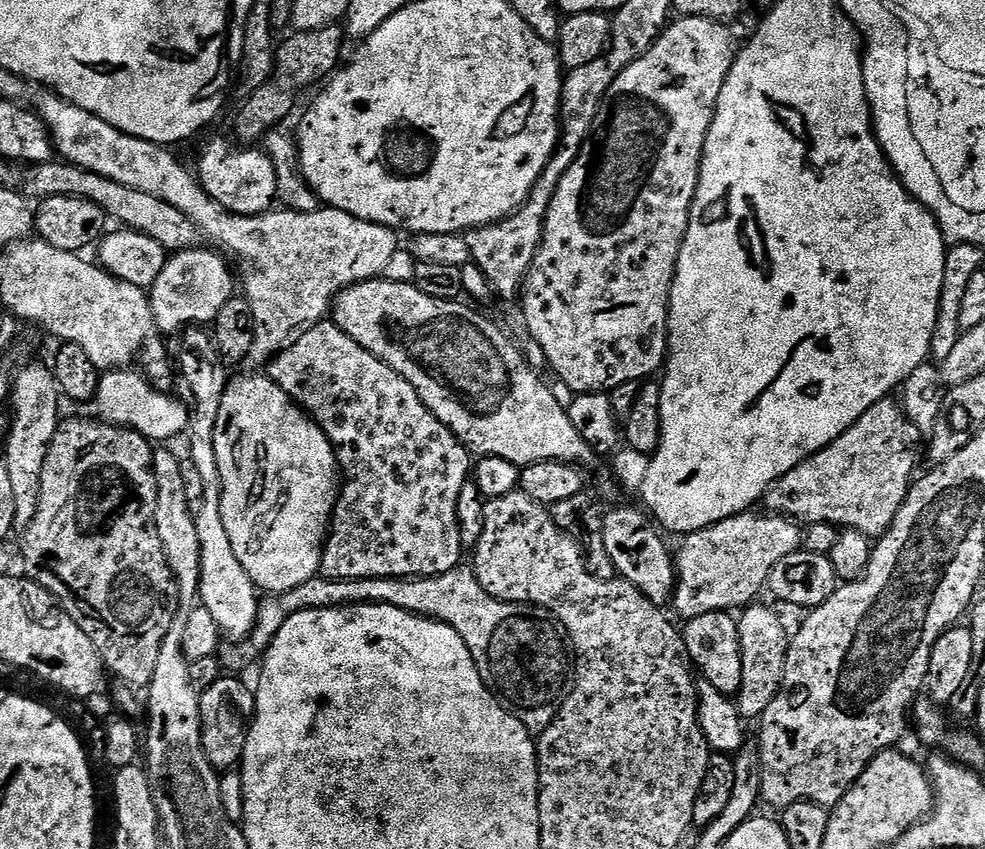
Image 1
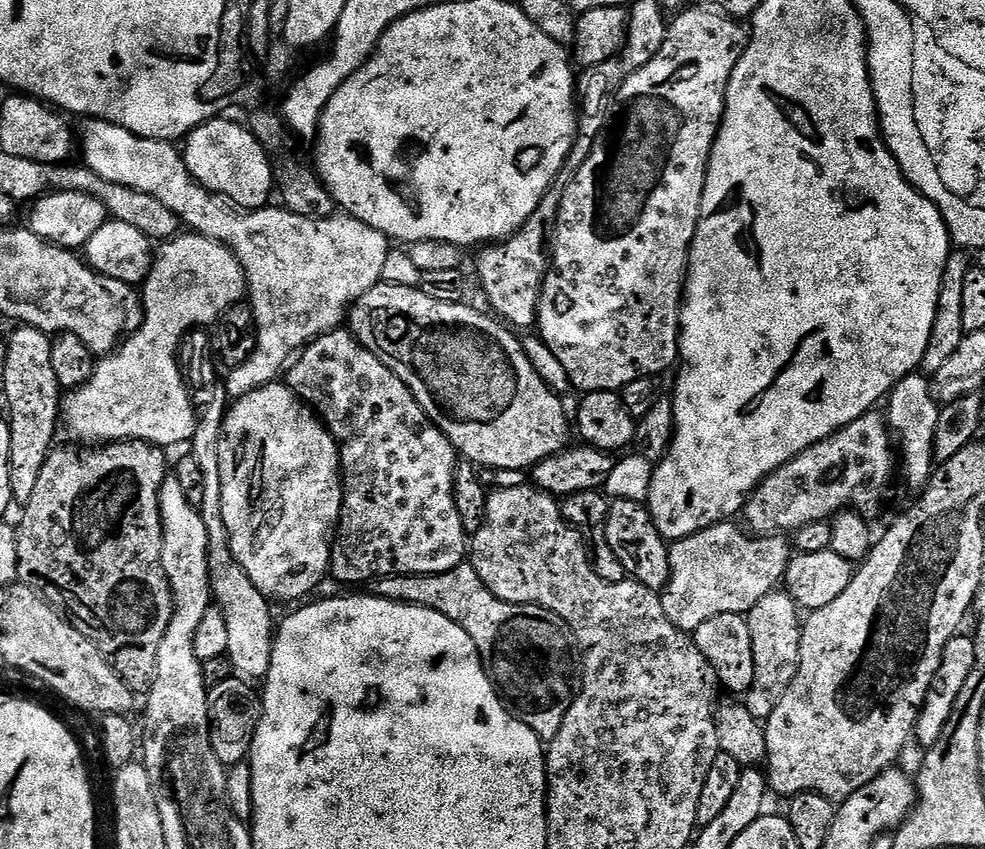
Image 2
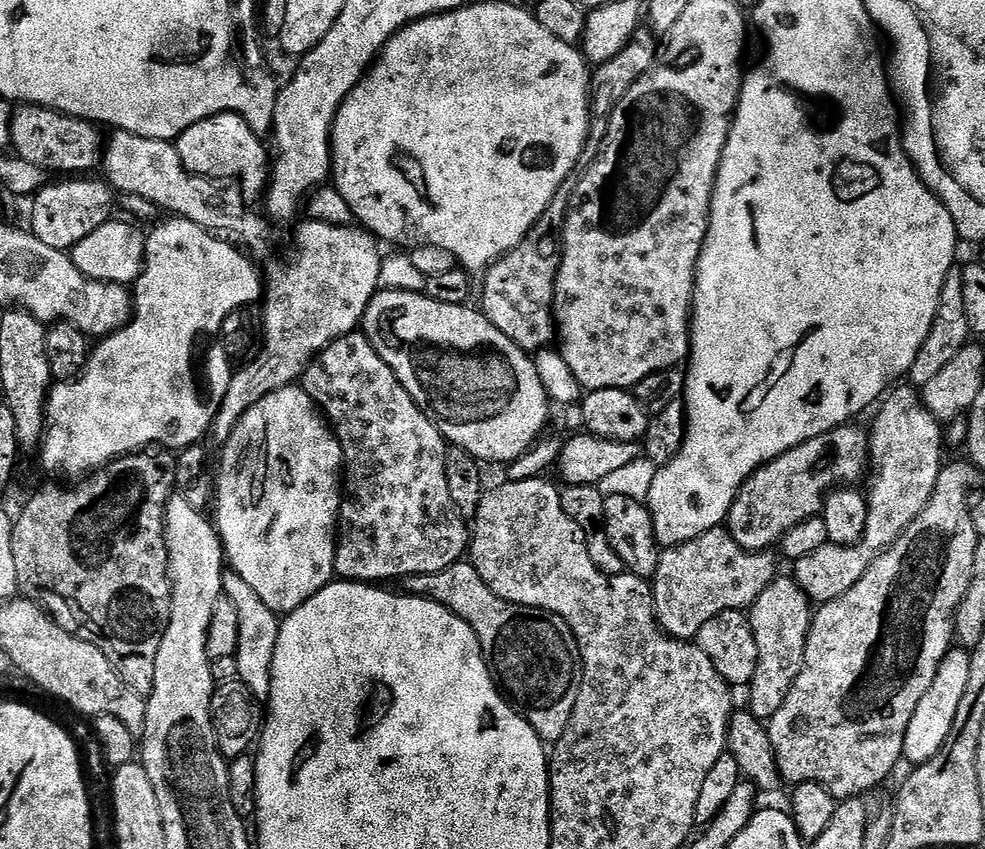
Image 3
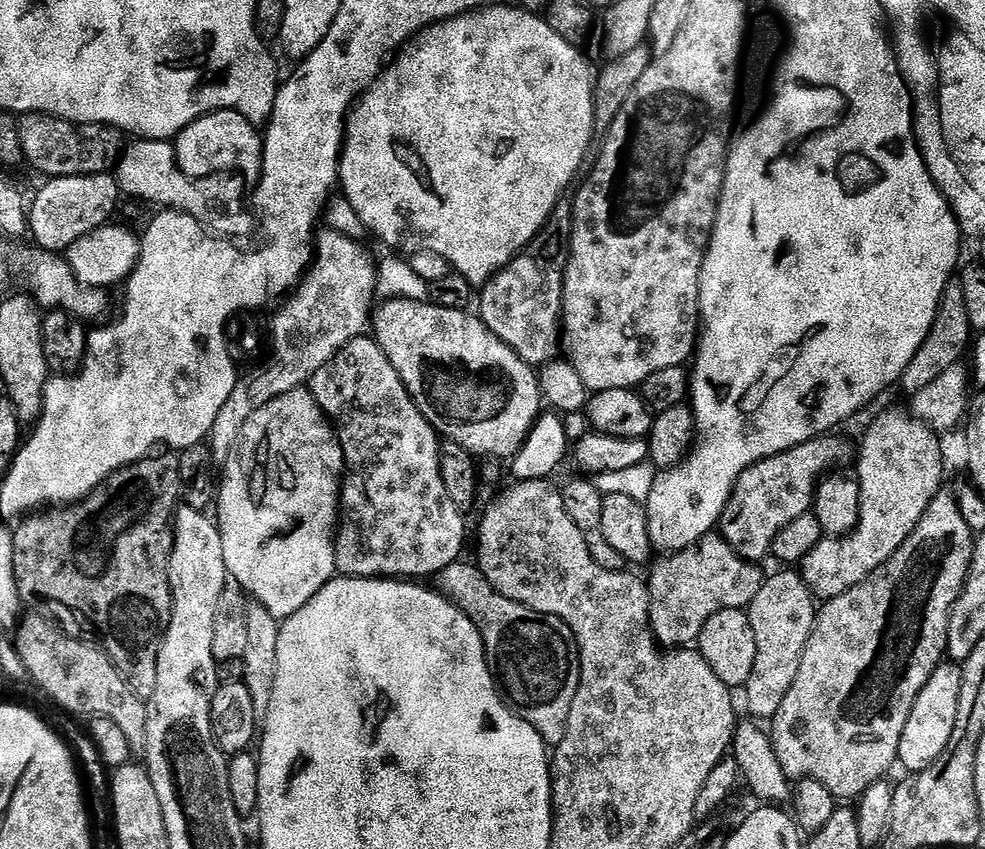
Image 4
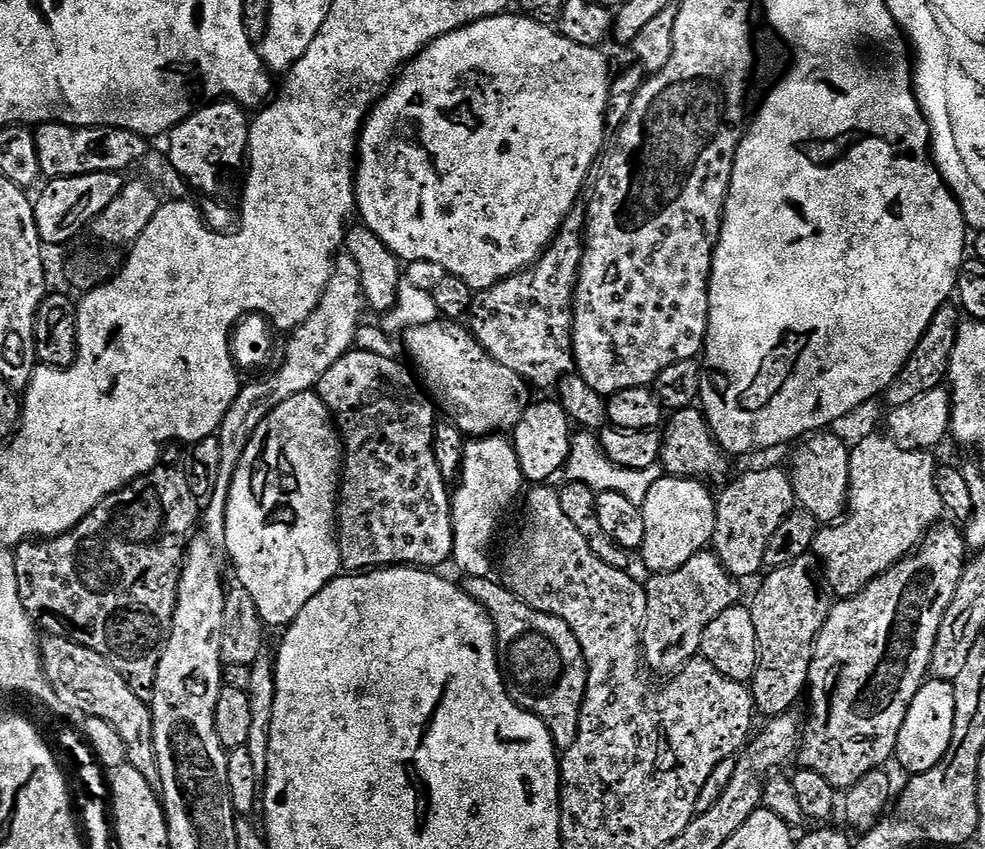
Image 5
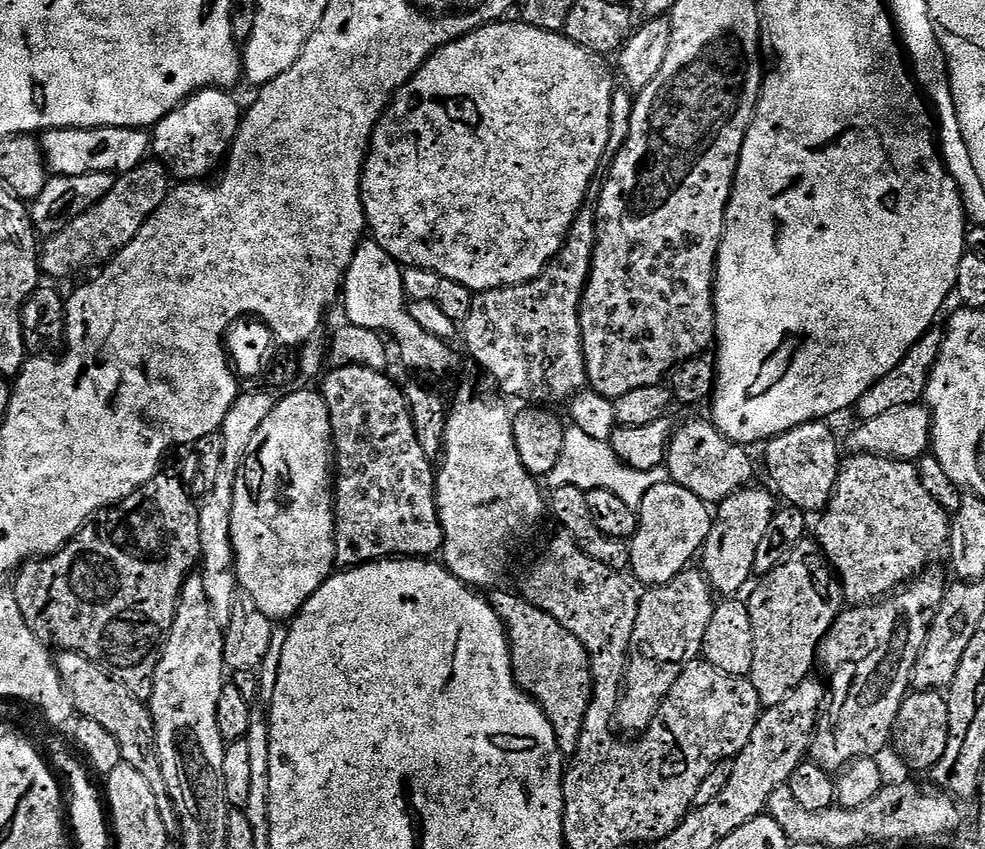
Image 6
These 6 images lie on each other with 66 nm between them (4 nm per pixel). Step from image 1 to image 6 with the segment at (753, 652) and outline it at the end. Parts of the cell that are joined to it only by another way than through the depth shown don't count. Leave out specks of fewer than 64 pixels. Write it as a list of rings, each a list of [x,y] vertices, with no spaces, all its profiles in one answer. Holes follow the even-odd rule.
[[[805,538],[792,552],[792,555],[786,557],[784,561],[777,565],[776,568],[770,570],[769,573],[761,575],[758,582],[760,585],[752,592],[752,597],[747,597],[746,603],[750,610],[750,626],[754,630],[754,662],[752,663],[752,670],[750,679],[754,690],[758,690],[758,698],[764,708],[770,706],[778,706],[778,702],[783,702],[785,698],[790,698],[790,694],[803,680],[809,679],[813,675],[812,667],[818,664],[818,657],[822,652],[822,645],[828,639],[828,632],[834,626],[834,622],[840,617],[842,609],[845,607],[846,601],[844,599],[844,589],[840,586],[839,579],[833,578],[832,565],[827,563],[825,557],[820,551],[820,545],[816,543],[815,539]]]

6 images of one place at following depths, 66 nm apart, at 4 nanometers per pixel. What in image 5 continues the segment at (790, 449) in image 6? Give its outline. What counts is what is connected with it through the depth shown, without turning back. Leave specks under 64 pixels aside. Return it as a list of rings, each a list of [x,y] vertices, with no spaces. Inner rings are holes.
[[[830,430],[817,432],[795,445],[790,468],[799,507],[812,515],[820,526],[831,526],[848,511],[850,450]],[[797,447],[797,448],[796,448]]]

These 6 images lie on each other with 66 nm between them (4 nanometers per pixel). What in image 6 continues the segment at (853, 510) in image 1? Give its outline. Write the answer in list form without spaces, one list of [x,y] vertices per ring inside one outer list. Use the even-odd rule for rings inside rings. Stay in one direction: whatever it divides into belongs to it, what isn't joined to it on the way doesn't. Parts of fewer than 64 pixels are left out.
[[[749,486],[730,494],[730,498],[715,505],[712,529],[702,549],[702,571],[708,577],[708,583],[724,598],[735,597],[739,593],[736,591],[748,579],[753,579],[755,554],[778,509],[777,497],[771,491],[768,493],[766,489],[756,487]]]

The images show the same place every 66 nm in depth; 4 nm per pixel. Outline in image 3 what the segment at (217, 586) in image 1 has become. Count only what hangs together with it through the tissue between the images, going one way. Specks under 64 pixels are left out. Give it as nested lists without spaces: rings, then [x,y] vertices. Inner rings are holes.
[[[225,573],[224,593],[238,606],[239,644],[235,656],[238,660],[239,681],[247,686],[254,700],[267,701],[272,681],[274,650],[277,648],[277,638],[280,633],[279,615],[270,610],[262,602],[262,598],[254,594],[254,590],[236,573]]]

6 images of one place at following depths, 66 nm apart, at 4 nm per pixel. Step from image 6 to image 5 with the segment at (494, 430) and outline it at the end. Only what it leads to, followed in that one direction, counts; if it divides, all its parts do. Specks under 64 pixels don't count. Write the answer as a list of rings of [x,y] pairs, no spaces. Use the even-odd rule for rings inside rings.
[[[493,434],[483,438],[472,438],[463,445],[464,461],[460,463],[458,485],[460,489],[451,493],[452,502],[452,533],[454,546],[452,547],[451,563],[457,564],[464,571],[465,577],[488,576],[494,568],[494,552],[492,556],[492,539],[496,536],[496,527],[504,516],[504,511],[515,502],[519,501],[520,487],[525,487],[524,474],[519,466],[519,459],[513,448],[513,441],[500,434]]]

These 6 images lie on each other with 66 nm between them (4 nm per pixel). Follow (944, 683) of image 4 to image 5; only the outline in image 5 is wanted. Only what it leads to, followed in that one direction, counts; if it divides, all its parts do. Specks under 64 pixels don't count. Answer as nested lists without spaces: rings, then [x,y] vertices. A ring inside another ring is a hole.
[[[929,678],[914,694],[914,702],[910,702],[910,710],[906,710],[906,722],[902,722],[902,730],[898,730],[895,763],[900,763],[908,774],[917,776],[926,770],[934,770],[938,762],[950,750],[950,738],[954,738],[954,706],[956,705],[956,689],[947,680]]]

